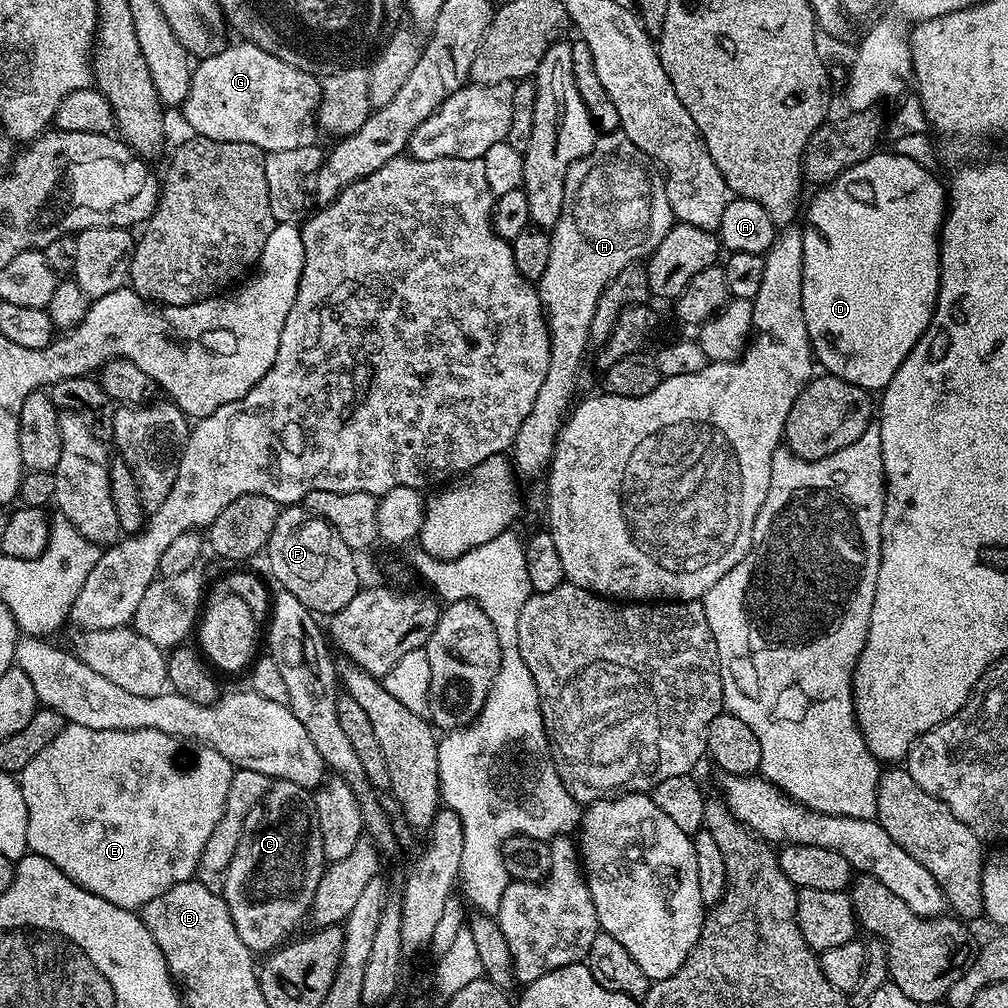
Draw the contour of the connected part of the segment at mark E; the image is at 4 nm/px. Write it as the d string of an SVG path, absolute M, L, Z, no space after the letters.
M68 724L62 734L58 734L58 738L54 738L54 742L50 742L50 746L43 748L39 754L34 754L33 760L18 774L22 796L26 800L26 813L29 815L26 829L28 852L46 858L54 866L58 866L58 870L62 870L62 874L66 874L66 878L73 880L79 888L106 898L106 902L114 902L114 906L143 909L146 902L195 877L202 846L206 846L206 838L214 834L214 826L218 826L224 813L233 771L234 765L222 758L222 754L218 754L218 750L210 745L181 740L178 736L162 734L162 730L92 730L90 726Z

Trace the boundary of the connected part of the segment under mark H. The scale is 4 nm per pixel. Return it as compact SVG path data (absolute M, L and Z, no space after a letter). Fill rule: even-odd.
M617 130L597 135L589 152L566 170L562 210L558 214L558 222L550 230L550 262L546 265L546 274L542 274L538 282L540 300L548 318L550 366L546 370L546 382L542 382L542 390L538 390L538 398L534 398L534 406L526 422L522 422L510 449L510 459L521 477L536 476L540 471L541 475L551 465L556 435L574 404L572 395L576 392L576 378L584 362L584 347L590 344L590 318L594 318L594 306L598 306L602 290L606 290L608 283L623 268L651 256L658 242L662 242L672 229L674 217L668 195L663 186L648 188L648 167L650 164L644 153L630 142L630 138L626 138L624 132Z

